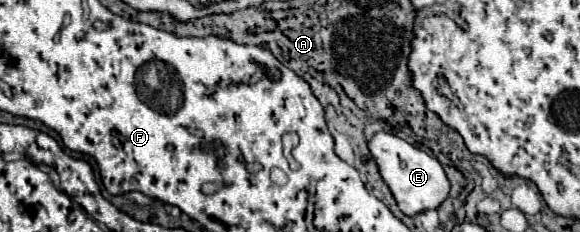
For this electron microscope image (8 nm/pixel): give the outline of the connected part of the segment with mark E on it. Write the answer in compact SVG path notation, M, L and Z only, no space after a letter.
M378 131L368 139L368 149L372 153L372 159L376 161L376 167L384 179L384 183L390 187L398 209L404 215L414 215L420 213L424 209L436 209L450 191L450 183L446 179L446 173L442 169L442 165L430 157L428 153L424 153L422 149L406 143L404 139L400 139L394 133L386 133L386 131Z

